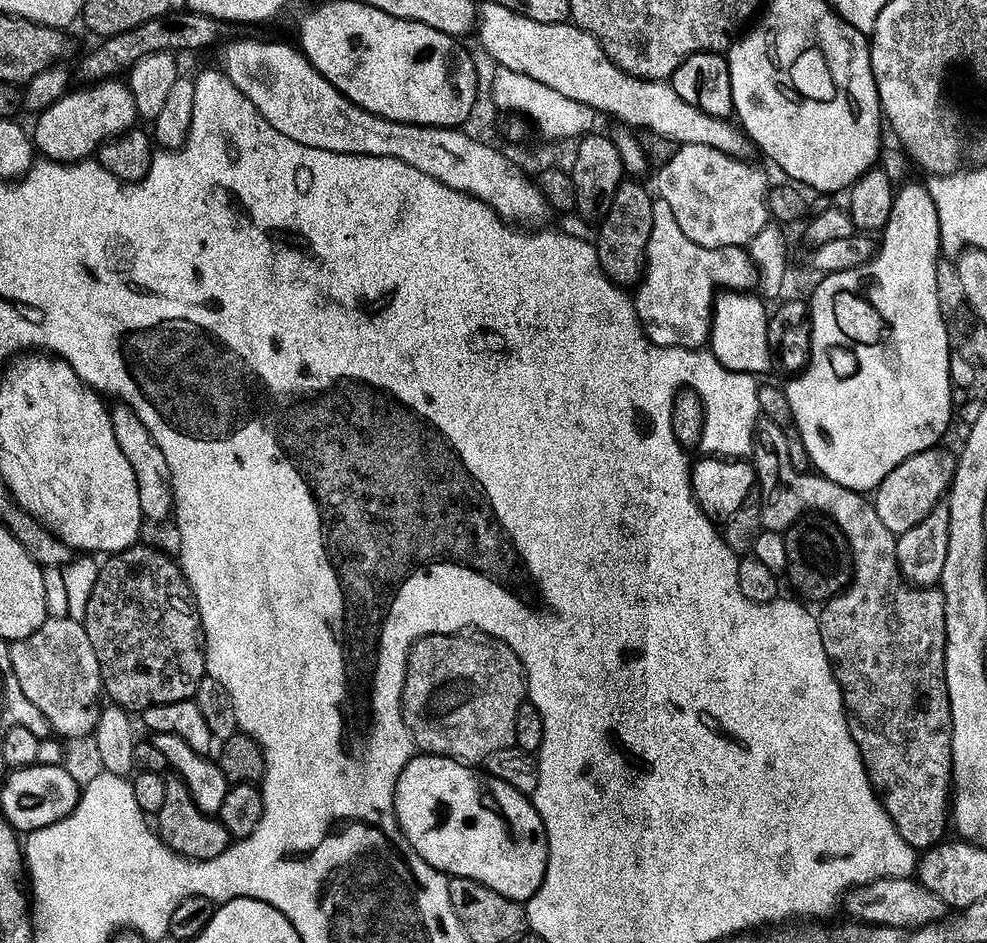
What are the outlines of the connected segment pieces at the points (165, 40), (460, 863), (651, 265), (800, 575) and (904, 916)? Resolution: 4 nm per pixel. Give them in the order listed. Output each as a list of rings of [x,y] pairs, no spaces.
[[[183,10],[184,12],[169,11],[167,16],[150,18],[150,22],[142,22],[142,26],[134,26],[134,30],[126,30],[126,34],[109,36],[103,39],[96,50],[88,53],[74,66],[73,77],[77,83],[90,86],[101,80],[120,78],[127,73],[138,58],[151,52],[171,52],[181,54],[187,48],[206,48],[214,36],[232,38],[237,35],[237,25],[229,20],[215,20],[213,16],[203,16],[200,12]]]
[[[413,754],[394,790],[394,814],[400,833],[430,866],[449,877],[465,876],[482,882],[511,900],[527,902],[538,891],[548,869],[548,839],[531,799],[506,782],[448,756]]]
[[[653,199],[650,238],[644,251],[644,274],[634,288],[636,318],[652,344],[658,345],[659,348],[703,349],[708,343],[708,335],[712,329],[712,304],[716,300],[718,290],[747,292],[755,289],[755,284],[757,287],[758,269],[743,247],[707,248],[698,246],[698,242],[690,242],[690,238],[682,234],[682,226],[678,226],[670,205],[665,200]]]
[[[824,518],[821,524],[797,522],[783,533],[786,542],[786,577],[792,583],[797,597],[827,602],[852,582],[852,555],[846,538],[831,520]]]
[[[892,876],[890,879],[876,879],[870,884],[862,884],[845,893],[842,901],[853,921],[864,924],[875,924],[885,927],[920,927],[941,921],[948,912],[947,904],[942,902],[940,896],[926,890],[920,882],[913,877]]]

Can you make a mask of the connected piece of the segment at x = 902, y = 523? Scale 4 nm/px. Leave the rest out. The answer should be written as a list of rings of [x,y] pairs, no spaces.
[[[944,446],[927,448],[918,454],[910,454],[906,462],[898,462],[886,478],[874,489],[874,503],[878,518],[886,530],[897,534],[918,526],[926,514],[930,514],[945,499],[950,482],[954,478],[957,453],[947,452]]]

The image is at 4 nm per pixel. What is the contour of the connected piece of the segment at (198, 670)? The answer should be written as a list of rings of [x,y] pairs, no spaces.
[[[137,542],[123,552],[114,552],[107,557],[108,561],[103,561],[98,570],[98,582],[94,582],[94,590],[90,594],[90,602],[86,602],[86,614],[83,618],[84,629],[90,638],[90,646],[94,646],[94,654],[98,658],[100,667],[100,683],[107,699],[111,703],[117,704],[119,708],[124,708],[130,714],[142,714],[150,706],[159,704],[169,704],[170,702],[182,702],[193,699],[198,690],[199,683],[206,676],[204,667],[204,627],[200,621],[200,611],[196,608],[196,600],[192,597],[192,587],[180,570],[179,563],[172,560],[164,552],[159,552],[156,548],[147,548],[144,542]]]

